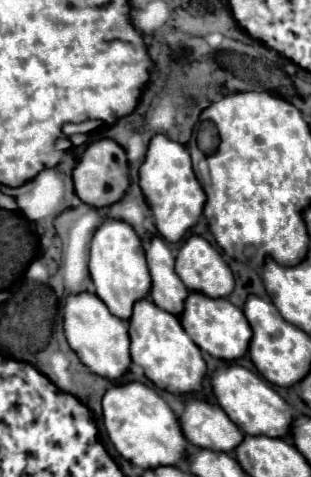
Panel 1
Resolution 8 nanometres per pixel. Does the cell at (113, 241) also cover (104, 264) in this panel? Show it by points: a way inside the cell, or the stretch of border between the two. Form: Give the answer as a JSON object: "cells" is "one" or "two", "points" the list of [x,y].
{"cells":"one","points":[[113,254]]}

